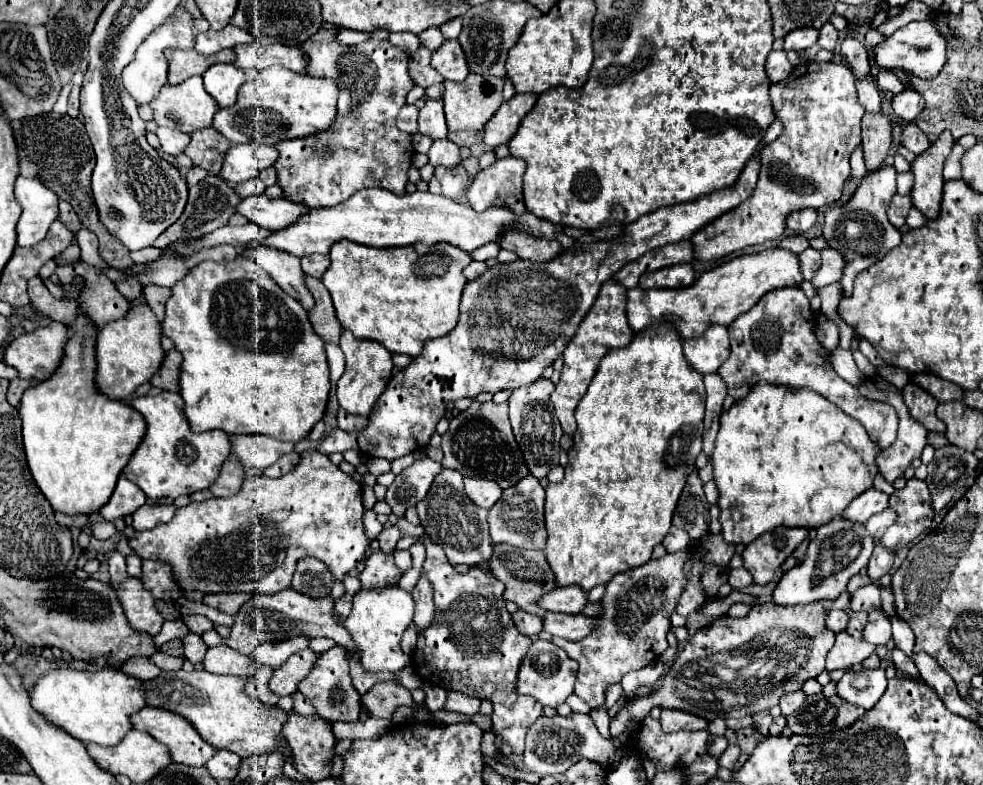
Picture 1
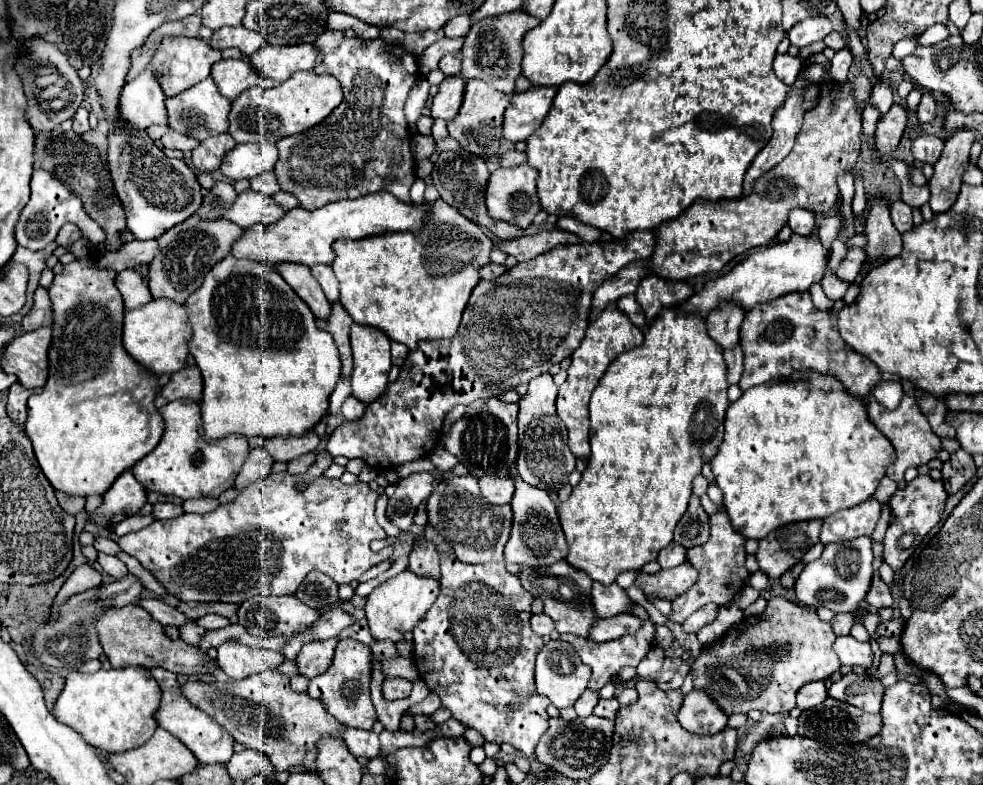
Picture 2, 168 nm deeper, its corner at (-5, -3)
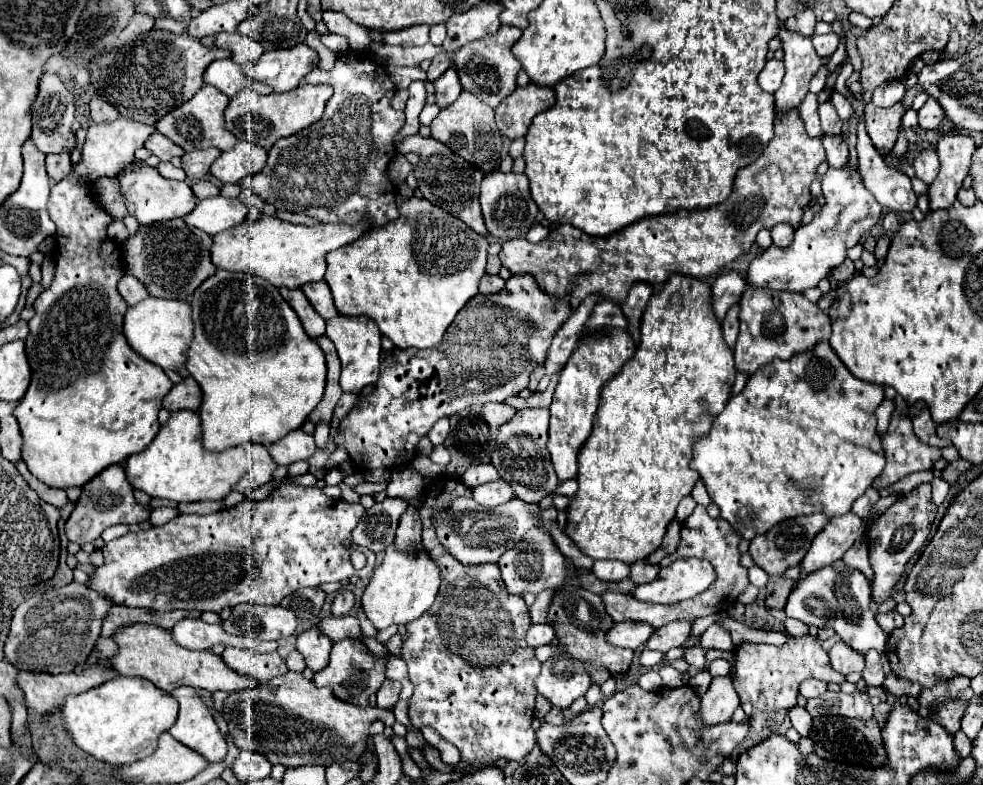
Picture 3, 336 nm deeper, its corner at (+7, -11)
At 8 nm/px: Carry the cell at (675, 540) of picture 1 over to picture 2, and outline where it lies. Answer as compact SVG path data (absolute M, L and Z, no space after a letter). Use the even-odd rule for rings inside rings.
M669 543L667 547L663 547L663 551L659 551L657 555L657 563L661 565L661 569L671 569L677 567L685 561L685 549L677 543Z

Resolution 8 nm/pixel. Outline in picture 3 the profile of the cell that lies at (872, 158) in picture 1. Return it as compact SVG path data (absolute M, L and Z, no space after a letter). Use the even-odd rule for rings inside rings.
M871 103L865 105L865 127L879 155L887 155L893 149L899 135L903 113L905 107L901 103L895 103L887 109L875 107Z

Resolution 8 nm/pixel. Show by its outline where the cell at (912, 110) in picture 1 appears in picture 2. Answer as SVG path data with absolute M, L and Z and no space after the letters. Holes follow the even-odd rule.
M925 91L923 99L919 103L919 109L917 109L917 117L919 117L919 121L929 123L935 119L935 115L937 115L937 101L929 91Z

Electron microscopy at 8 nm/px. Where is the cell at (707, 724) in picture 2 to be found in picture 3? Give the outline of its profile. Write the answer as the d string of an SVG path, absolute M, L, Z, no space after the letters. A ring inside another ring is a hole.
M715 677L707 693L701 697L701 705L695 717L705 727L715 727L717 723L727 723L737 707L739 707L739 697L735 695L735 689L731 687L731 679Z

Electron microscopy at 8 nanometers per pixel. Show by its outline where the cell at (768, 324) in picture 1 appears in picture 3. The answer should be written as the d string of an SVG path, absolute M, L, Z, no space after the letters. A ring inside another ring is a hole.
M747 287L747 291L739 301L741 313L739 313L739 337L737 337L737 347L735 347L735 369L745 375L753 375L759 367L769 365L775 357L781 359L791 359L797 353L811 351L823 341L829 341L831 337L831 321L829 315L823 313L817 305L813 305L809 299L805 299L801 293L779 293L779 291L757 291Z

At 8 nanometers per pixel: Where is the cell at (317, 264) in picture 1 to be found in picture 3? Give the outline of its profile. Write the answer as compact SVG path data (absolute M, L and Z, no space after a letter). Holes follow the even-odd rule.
M315 281L315 283L305 283L303 287L305 297L309 299L309 303L313 305L313 309L323 317L323 319L333 319L337 315L333 299L331 299L331 291L327 287L325 281Z

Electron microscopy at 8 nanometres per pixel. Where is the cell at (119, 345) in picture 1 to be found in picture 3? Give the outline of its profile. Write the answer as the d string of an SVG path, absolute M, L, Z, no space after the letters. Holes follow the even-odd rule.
M147 297L141 303L127 309L125 321L123 321L123 335L129 343L129 347L137 355L141 355L149 363L155 363L163 371L167 371L167 369L177 371L185 365L187 347L191 345L191 339L193 339L191 307L185 301Z

